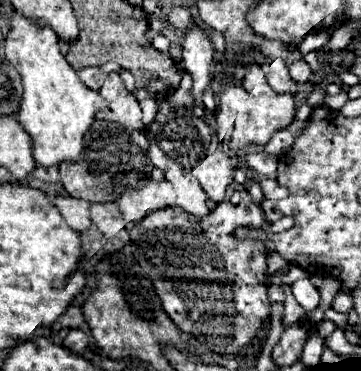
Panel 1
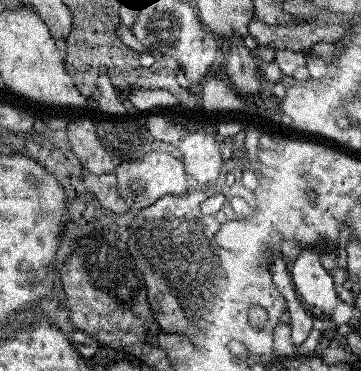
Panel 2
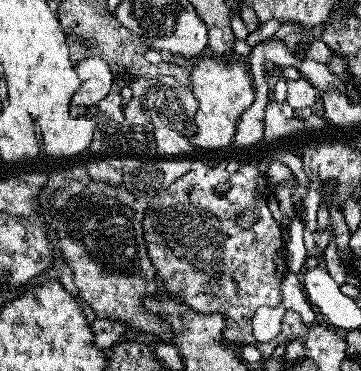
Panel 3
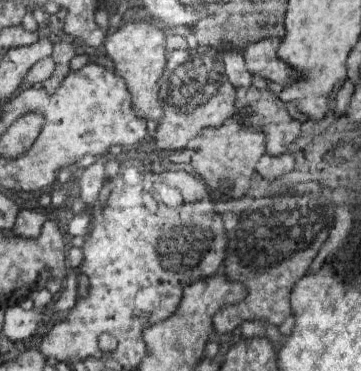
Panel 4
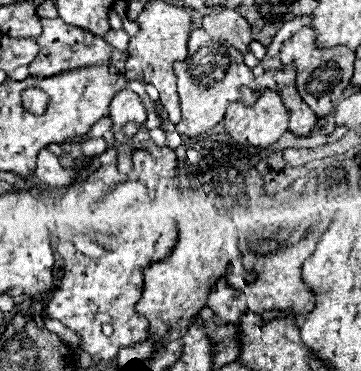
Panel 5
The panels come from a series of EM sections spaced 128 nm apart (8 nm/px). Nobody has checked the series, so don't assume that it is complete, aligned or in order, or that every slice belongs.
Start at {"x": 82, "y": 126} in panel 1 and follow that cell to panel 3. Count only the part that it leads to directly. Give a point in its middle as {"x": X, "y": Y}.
{"x": 21, "y": 28}

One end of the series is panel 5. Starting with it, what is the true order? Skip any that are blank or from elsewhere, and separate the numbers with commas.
5, 4, 3, 2, 1

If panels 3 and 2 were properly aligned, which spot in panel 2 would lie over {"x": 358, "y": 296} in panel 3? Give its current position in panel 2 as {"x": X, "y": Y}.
{"x": 352, "y": 291}

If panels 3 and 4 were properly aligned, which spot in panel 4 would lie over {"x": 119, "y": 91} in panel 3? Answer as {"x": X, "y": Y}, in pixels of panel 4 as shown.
{"x": 229, "y": 76}

